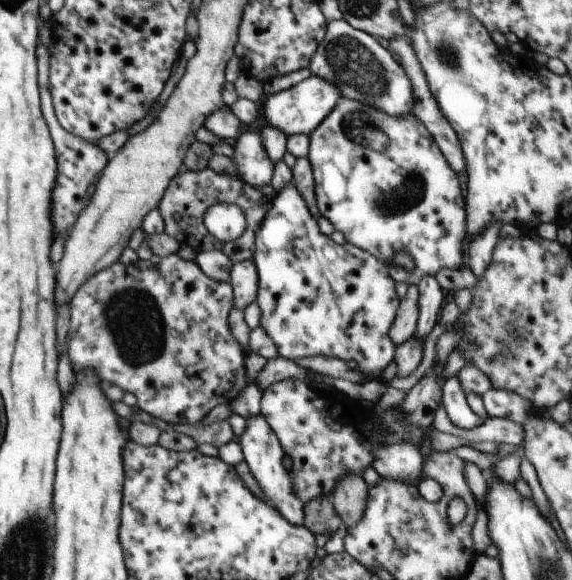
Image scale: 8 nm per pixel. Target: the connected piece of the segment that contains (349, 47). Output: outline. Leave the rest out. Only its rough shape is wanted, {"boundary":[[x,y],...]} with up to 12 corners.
{"boundary":[[345,19],[308,66],[345,97],[413,114],[403,65]]}

